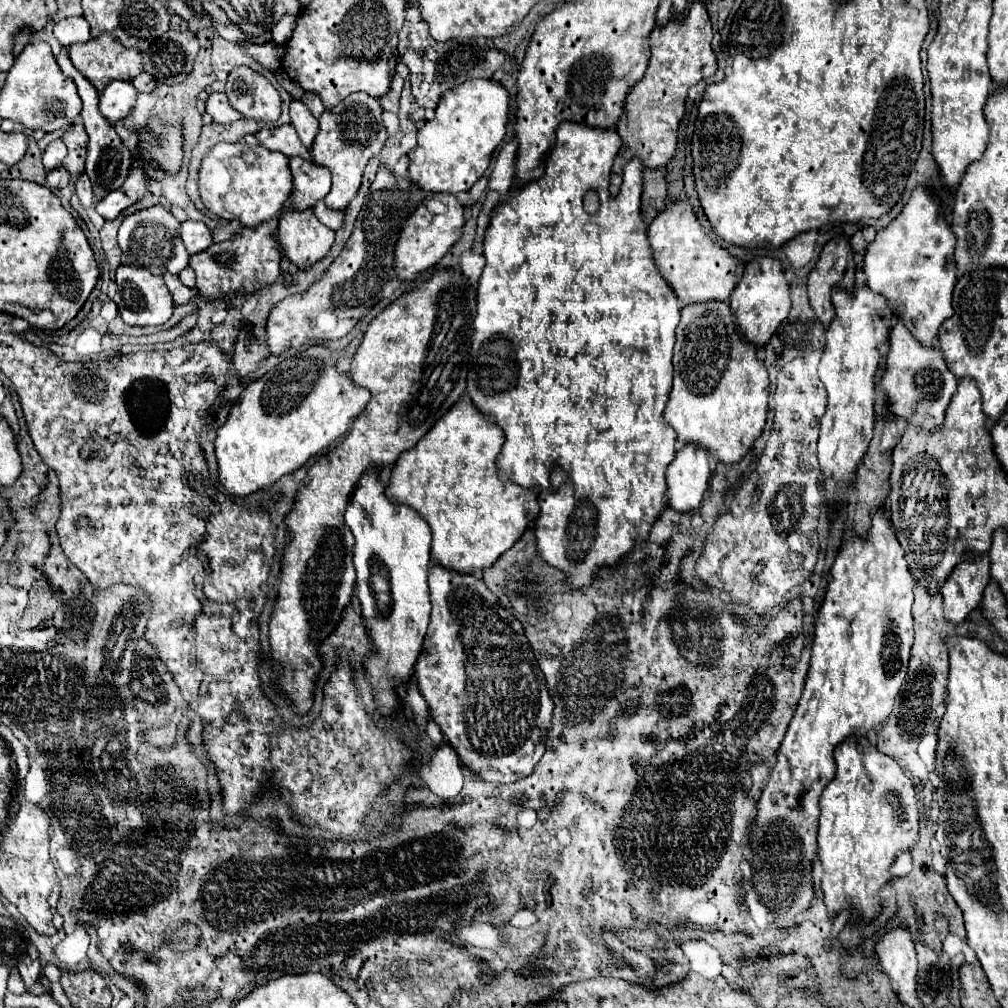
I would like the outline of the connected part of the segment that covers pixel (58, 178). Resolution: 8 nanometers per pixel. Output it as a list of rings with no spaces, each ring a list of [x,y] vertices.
[[[56,168],[56,170],[50,170],[48,176],[46,176],[46,182],[48,182],[48,188],[52,190],[62,190],[68,186],[68,170],[66,168]]]

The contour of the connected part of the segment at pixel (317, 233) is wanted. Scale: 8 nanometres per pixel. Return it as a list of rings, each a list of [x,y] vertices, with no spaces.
[[[312,210],[282,212],[278,226],[278,240],[286,258],[300,270],[308,270],[314,262],[322,260],[332,242],[334,232],[326,228]]]

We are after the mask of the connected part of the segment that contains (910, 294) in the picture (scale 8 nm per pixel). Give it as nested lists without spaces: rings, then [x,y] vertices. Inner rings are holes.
[[[918,186],[902,214],[884,230],[864,254],[866,286],[886,298],[890,310],[906,324],[912,336],[924,346],[934,348],[938,328],[954,314],[952,290],[956,284],[954,266],[954,234],[946,224],[940,202],[932,198],[926,188]]]

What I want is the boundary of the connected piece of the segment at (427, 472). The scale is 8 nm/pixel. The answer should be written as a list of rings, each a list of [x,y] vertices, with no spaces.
[[[464,398],[434,428],[420,440],[418,446],[404,452],[392,468],[386,496],[394,504],[404,504],[416,510],[432,528],[432,562],[458,574],[474,574],[476,570],[490,568],[514,542],[524,534],[530,520],[538,514],[536,490],[526,490],[514,482],[502,482],[496,468],[496,456],[504,444],[504,434],[498,426],[484,420],[474,404]]]

